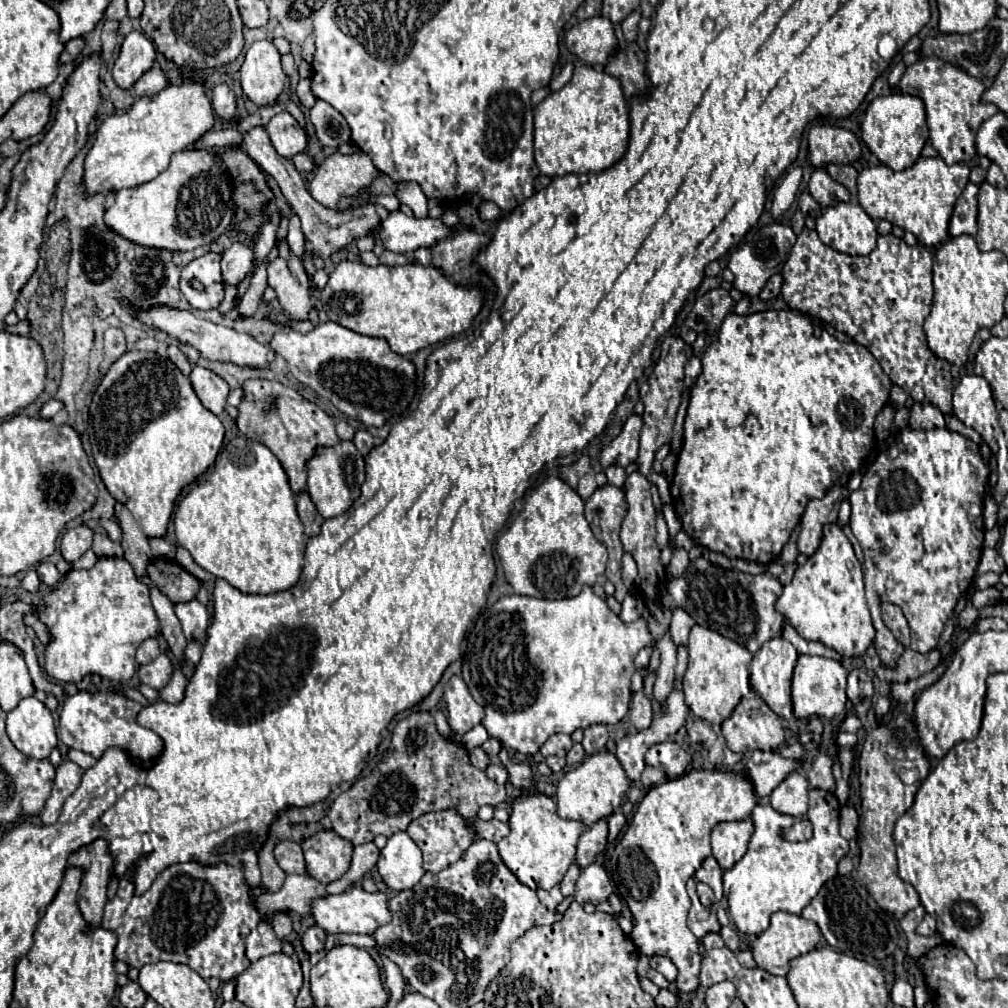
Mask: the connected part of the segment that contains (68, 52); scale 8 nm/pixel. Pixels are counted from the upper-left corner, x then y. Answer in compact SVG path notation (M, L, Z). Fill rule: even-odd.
M77 37L77 39L71 39L65 43L65 51L61 55L61 63L69 63L69 61L75 61L75 57L83 51L85 47L85 39L83 37Z

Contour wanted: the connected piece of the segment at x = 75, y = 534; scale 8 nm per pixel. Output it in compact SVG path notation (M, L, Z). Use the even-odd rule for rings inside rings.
M77 525L73 529L67 529L67 533L61 539L61 553L63 557L73 563L77 561L87 549L91 549L93 541L93 531L85 525Z

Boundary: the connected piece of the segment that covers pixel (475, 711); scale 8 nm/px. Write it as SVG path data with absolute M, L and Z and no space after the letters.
M457 675L445 685L445 705L449 725L455 733L467 733L483 719L483 707L471 697L465 681Z

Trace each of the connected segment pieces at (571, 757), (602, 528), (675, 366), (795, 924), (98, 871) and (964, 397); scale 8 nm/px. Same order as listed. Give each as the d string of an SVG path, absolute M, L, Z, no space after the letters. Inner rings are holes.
M575 743L575 745L571 747L571 751L567 753L567 765L569 765L569 767L577 767L583 759L585 759L585 751L583 751L581 743Z
M605 485L605 487L597 489L585 501L585 519L589 523L593 523L593 529L597 531L599 541L609 551L605 577L615 585L615 599L617 601L623 601L625 595L629 593L621 581L623 547L619 541L619 529L621 529L625 511L627 511L625 495L619 487L613 487L613 485Z
M665 337L661 343L661 355L659 361L651 373L651 377L641 385L639 393L641 393L641 401L645 405L645 413L643 413L643 429L641 429L641 449L639 449L639 459L637 459L637 471L641 475L645 475L651 483L657 485L659 495L663 499L663 503L671 501L671 493L669 493L669 481L653 471L653 459L655 453L661 445L667 445L671 441L671 433L673 433L673 423L675 423L675 415L677 415L677 407L681 403L681 393L683 393L683 367L689 361L689 355L693 355L691 345L687 345L681 337Z
M777 911L771 915L771 927L767 931L763 931L755 943L753 943L753 955L755 961L761 969L773 973L773 975L787 975L789 971L789 961L793 957L799 957L803 953L809 953L815 949L815 945L821 939L821 931L817 927L817 923L803 919L801 915L793 915L793 913L785 913L785 911Z
M95 839L93 843L71 853L67 861L69 865L87 869L79 889L79 907L91 925L99 925L103 915L103 905L107 901L107 883L113 865L109 853L109 841Z
M965 375L953 391L953 415L967 427L975 429L983 441L995 449L1001 433L993 393L985 377Z

